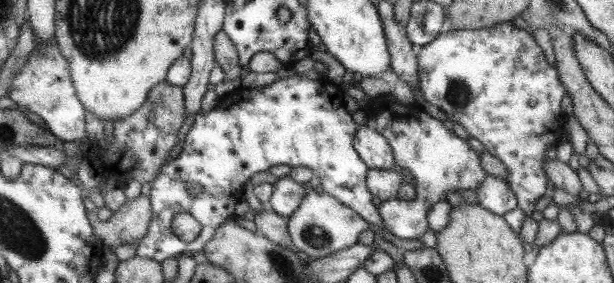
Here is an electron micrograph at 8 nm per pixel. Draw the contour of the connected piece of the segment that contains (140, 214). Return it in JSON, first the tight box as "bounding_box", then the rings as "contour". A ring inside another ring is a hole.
{"bounding_box":[88,193,152,247],"contour":[[[140,193],[134,199],[127,199],[106,221],[98,217],[97,211],[88,210],[88,217],[96,229],[96,235],[106,246],[117,247],[124,243],[138,245],[140,239],[148,233],[152,221],[151,199]]]}

